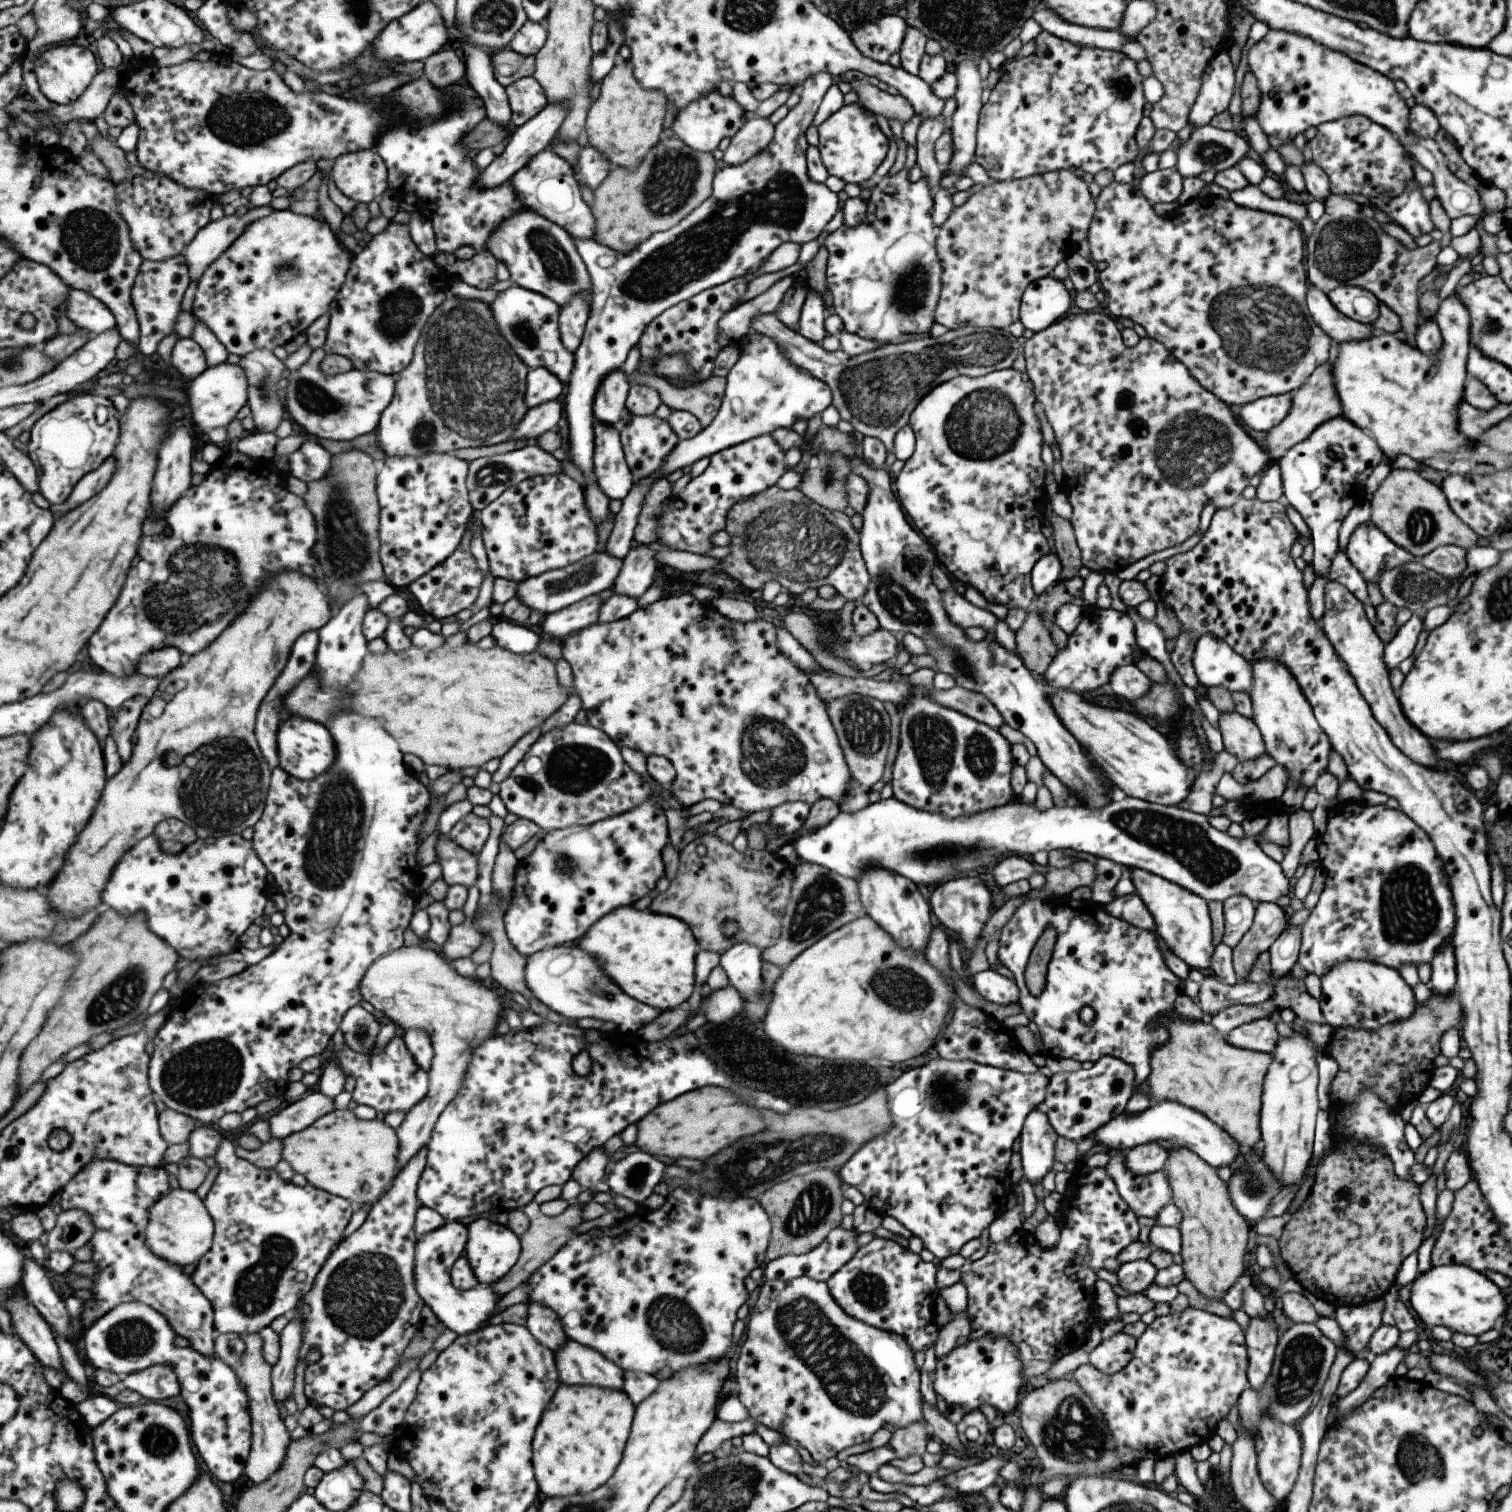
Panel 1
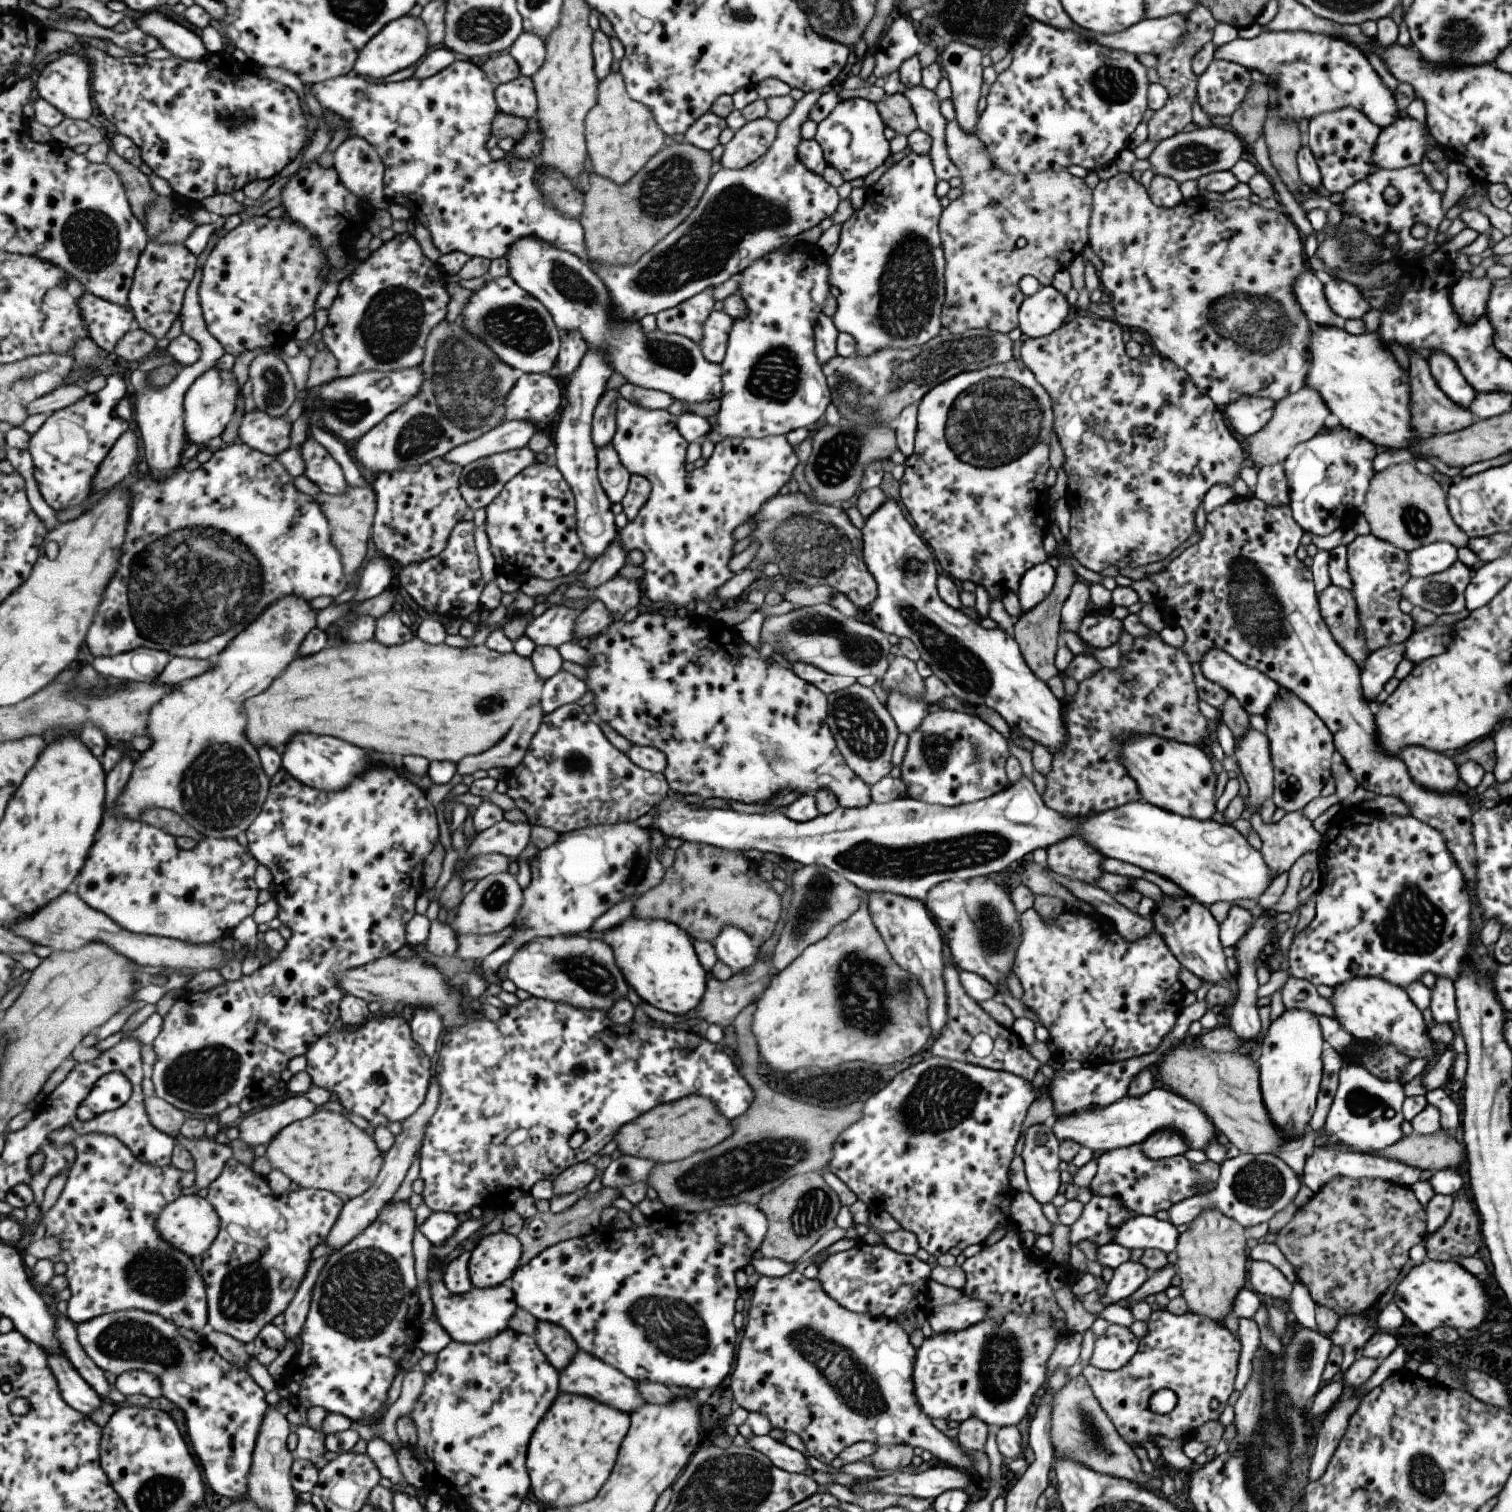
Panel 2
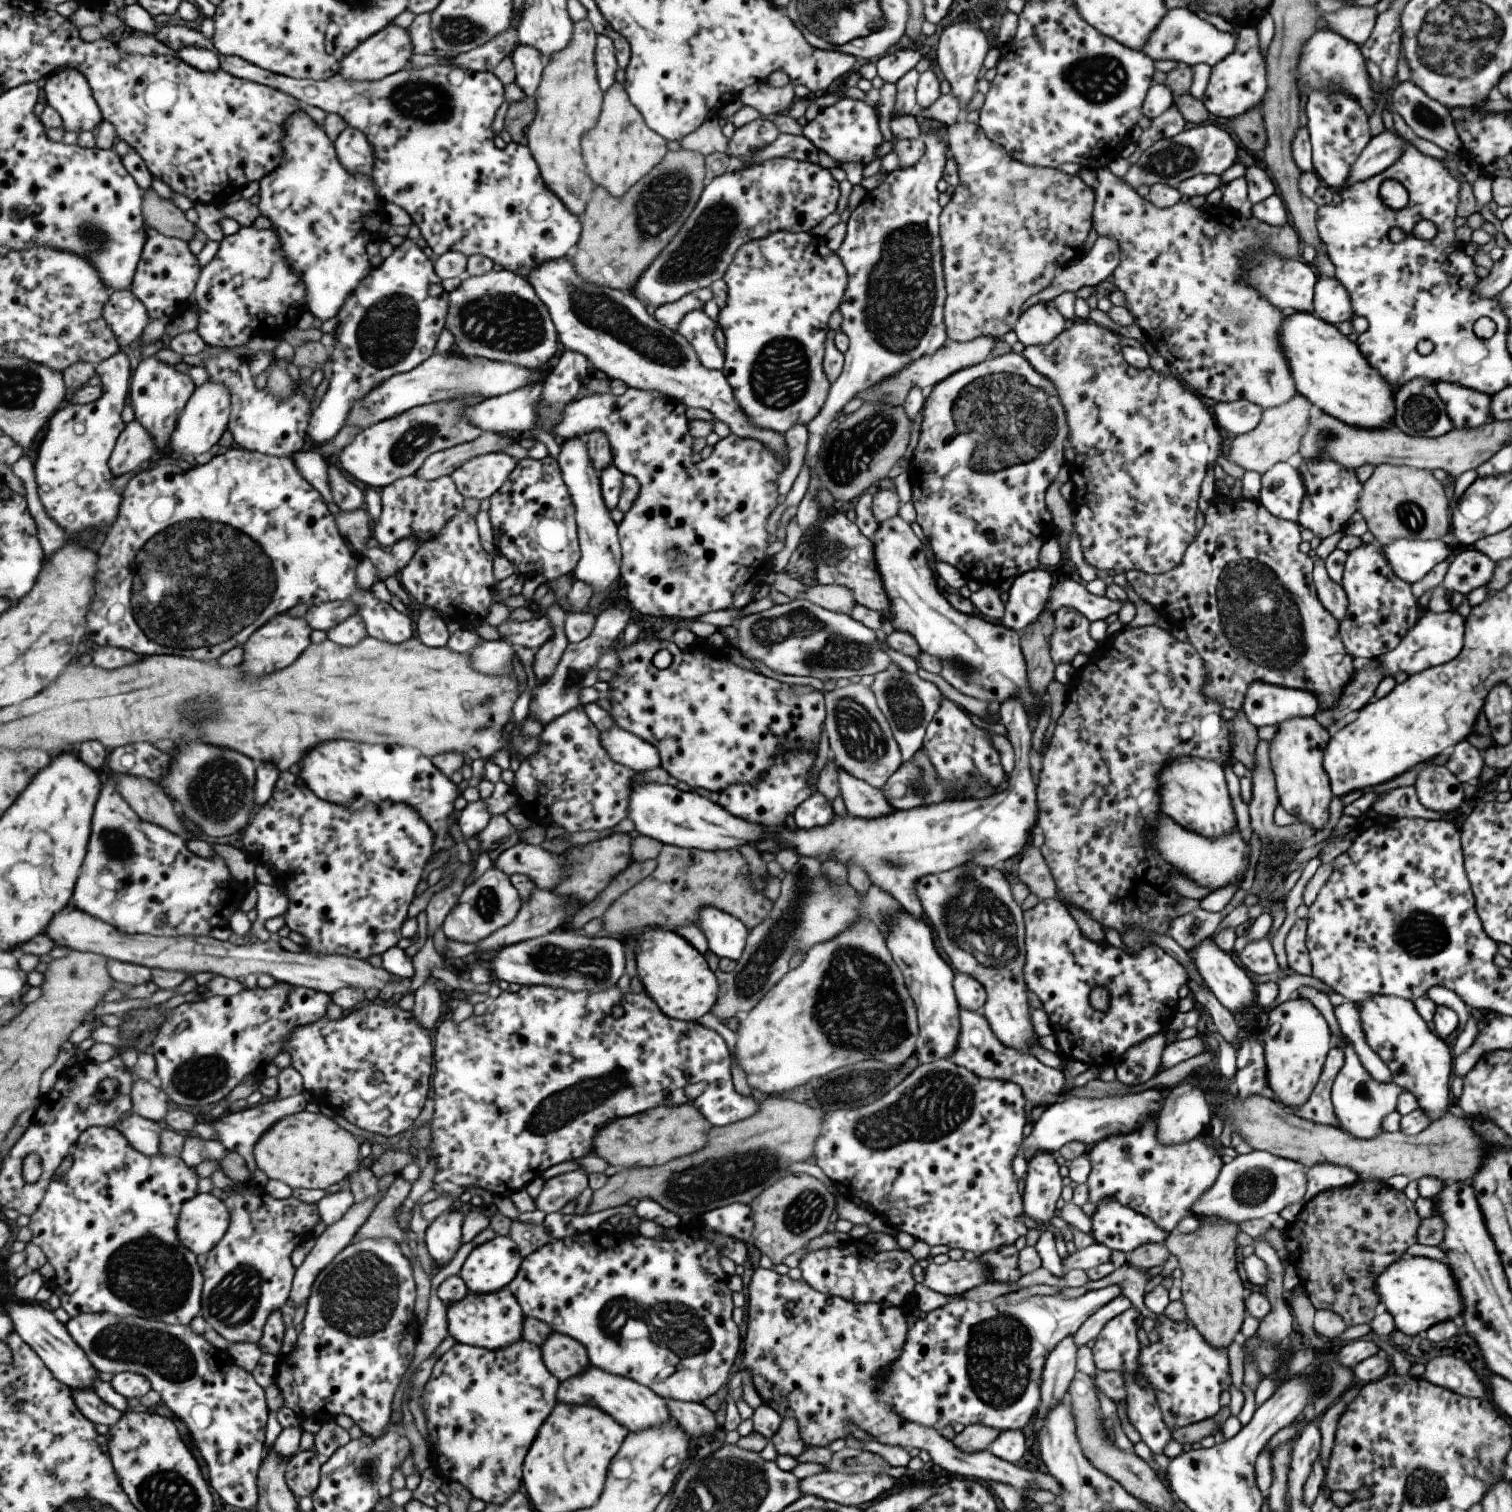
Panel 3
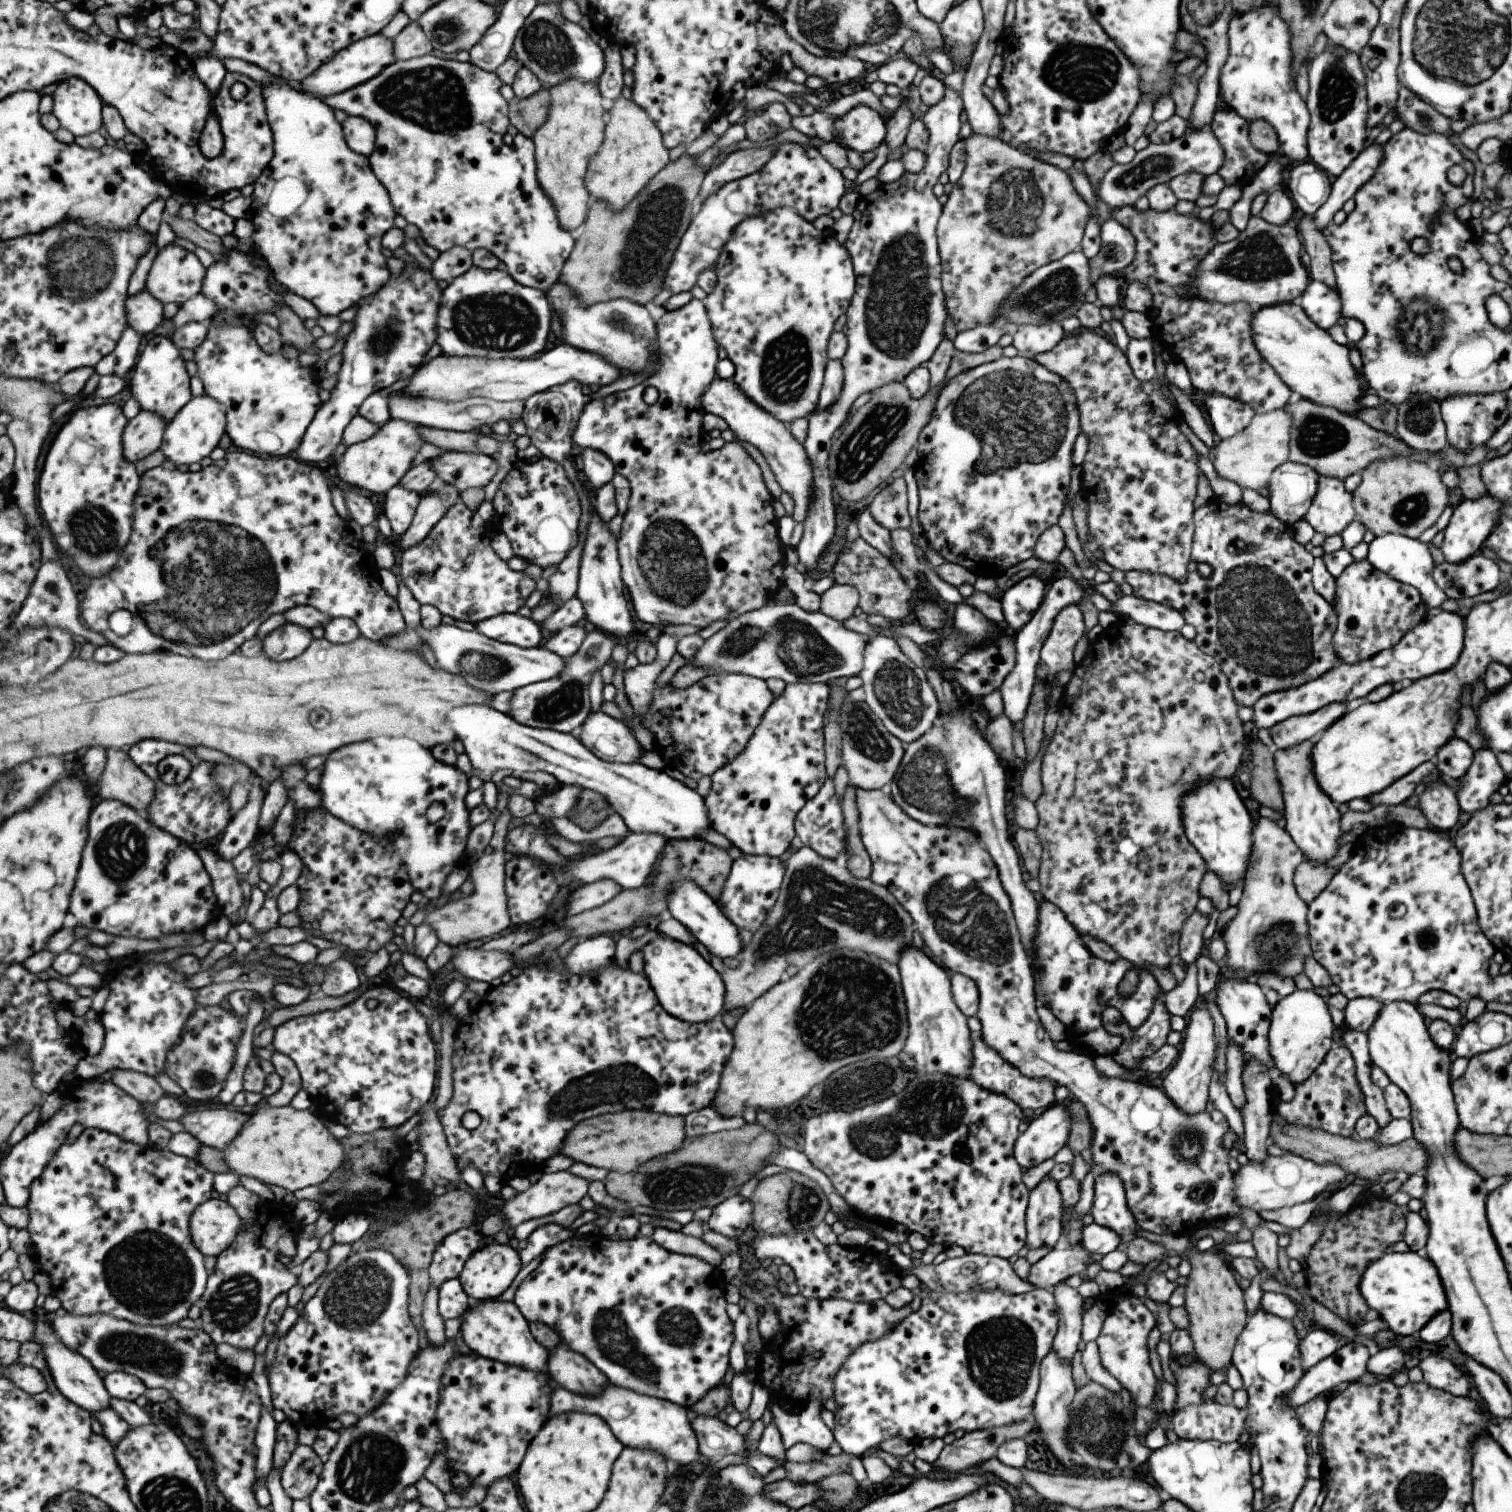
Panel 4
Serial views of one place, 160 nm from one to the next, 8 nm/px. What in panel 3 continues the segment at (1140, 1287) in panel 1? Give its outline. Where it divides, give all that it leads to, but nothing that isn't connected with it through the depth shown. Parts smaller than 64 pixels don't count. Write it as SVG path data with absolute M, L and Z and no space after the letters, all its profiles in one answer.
M1112 1284L1100 1289L1087 1291L1077 1298L1067 1300L1058 1298L1058 1296L1034 1295L1028 1300L1021 1300L1019 1304L1017 1303L1017 1319L1007 1315L1007 1313L998 1312L993 1302L983 1301L976 1303L969 1299L955 1298L949 1304L926 1313L925 1318L919 1318L912 1328L906 1332L906 1341L901 1347L899 1356L894 1360L892 1365L888 1367L887 1371L880 1371L880 1374L876 1375L874 1393L880 1401L891 1406L892 1411L897 1413L904 1421L919 1423L920 1425L931 1427L938 1432L944 1426L953 1426L957 1424L957 1422L963 1424L963 1426L979 1423L997 1429L998 1431L1020 1430L1025 1424L1033 1420L1037 1407L1039 1406L1040 1374L1042 1373L1047 1355L1055 1348L1055 1345L1060 1340L1063 1340L1066 1336L1072 1336L1079 1328L1080 1324L1083 1324L1096 1310L1099 1310L1099 1308L1105 1306L1105 1304L1111 1302L1120 1292L1121 1287L1118 1284Z

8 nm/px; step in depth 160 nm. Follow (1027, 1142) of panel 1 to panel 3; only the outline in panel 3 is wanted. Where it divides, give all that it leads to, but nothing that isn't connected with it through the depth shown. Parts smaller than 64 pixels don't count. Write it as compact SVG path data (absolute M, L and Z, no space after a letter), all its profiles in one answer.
M1041 1151L1026 1162L1026 1173L1023 1176L1023 1194L1021 1195L1021 1202L1023 1213L1027 1217L1033 1219L1038 1225L1050 1224L1049 1219L1054 1216L1053 1211L1058 1210L1061 1199L1059 1193L1061 1192L1061 1176L1059 1175L1057 1163L1051 1153Z

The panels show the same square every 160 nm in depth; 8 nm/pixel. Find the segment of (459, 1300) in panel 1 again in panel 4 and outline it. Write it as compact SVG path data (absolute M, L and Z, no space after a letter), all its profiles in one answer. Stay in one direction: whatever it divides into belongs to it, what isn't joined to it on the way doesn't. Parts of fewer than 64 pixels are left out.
M489 1299L463 1313L459 1331L471 1352L501 1361L508 1365L517 1365L534 1371L543 1371L549 1375L550 1350L544 1347L531 1332L530 1322L519 1310L514 1300L503 1301Z

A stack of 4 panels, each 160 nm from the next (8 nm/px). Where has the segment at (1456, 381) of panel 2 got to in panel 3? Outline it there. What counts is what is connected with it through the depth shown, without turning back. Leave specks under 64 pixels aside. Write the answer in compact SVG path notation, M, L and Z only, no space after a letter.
M1447 381L1434 386L1454 428L1474 429L1493 420L1488 413L1489 395Z

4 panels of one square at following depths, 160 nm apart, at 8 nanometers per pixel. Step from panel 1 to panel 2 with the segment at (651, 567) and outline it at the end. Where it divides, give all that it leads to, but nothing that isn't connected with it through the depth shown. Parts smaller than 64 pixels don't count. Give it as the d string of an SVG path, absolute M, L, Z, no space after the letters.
M615 575L609 582L597 588L569 584L563 595L567 599L599 598L614 614L614 620L618 621L629 608L637 606L639 598L642 597L642 590L639 579L625 579Z

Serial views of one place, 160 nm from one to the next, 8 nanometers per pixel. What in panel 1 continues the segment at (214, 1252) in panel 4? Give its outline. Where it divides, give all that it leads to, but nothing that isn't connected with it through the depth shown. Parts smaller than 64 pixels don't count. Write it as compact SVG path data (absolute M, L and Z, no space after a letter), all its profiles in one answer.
M179 1186L156 1202L150 1210L150 1222L146 1228L146 1242L149 1248L162 1259L180 1267L197 1264L210 1252L214 1245L216 1226L207 1210L206 1202L199 1194Z

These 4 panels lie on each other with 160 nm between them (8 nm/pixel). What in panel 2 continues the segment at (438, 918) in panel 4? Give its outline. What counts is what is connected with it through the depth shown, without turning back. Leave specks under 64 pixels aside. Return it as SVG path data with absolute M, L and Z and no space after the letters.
M503 871L490 874L477 881L474 888L465 896L460 904L456 918L450 922L457 934L492 935L513 926L524 903L524 888L516 876Z

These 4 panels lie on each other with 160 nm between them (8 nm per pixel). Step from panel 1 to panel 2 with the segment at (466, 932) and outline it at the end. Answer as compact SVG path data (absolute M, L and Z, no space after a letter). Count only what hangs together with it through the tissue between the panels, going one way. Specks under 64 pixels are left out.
M515 926L492 935L464 934L458 935L459 948L455 956L467 960L484 961L492 952L501 948L505 941L514 933Z

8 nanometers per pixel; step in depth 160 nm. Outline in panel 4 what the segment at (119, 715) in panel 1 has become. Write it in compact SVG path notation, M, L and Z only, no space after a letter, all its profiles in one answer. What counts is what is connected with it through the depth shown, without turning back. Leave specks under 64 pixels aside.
M117 799L98 800L91 816L91 842L83 852L83 870L70 898L71 921L125 938L161 938L178 932L195 933L221 914L214 879L197 849L159 828L134 807Z

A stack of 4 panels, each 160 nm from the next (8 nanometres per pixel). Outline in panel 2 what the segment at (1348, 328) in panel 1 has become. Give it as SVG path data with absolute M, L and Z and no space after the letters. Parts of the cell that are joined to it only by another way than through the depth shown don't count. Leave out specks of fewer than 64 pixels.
M1308 267L1294 280L1292 286L1294 299L1313 326L1330 326L1327 323L1329 317L1335 315L1327 304L1323 289L1324 284Z

